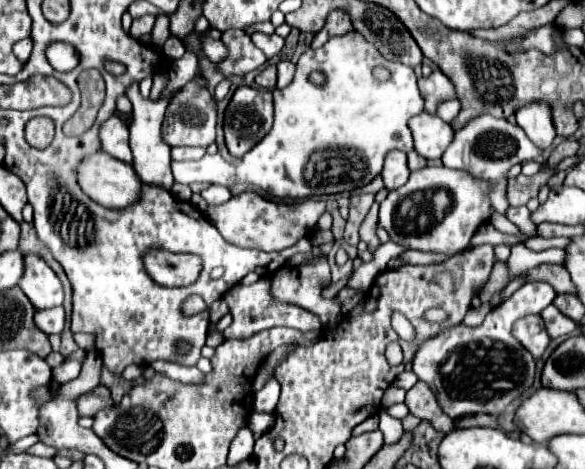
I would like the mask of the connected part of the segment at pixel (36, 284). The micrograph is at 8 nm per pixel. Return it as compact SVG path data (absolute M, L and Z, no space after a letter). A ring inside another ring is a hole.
M26 255L26 273L22 275L20 289L26 293L36 309L50 309L62 305L64 291L56 273L38 255Z

